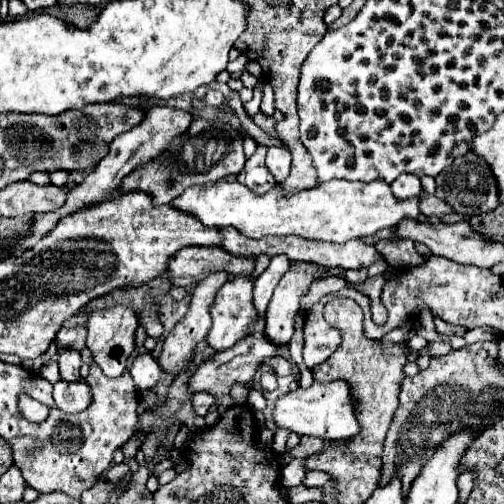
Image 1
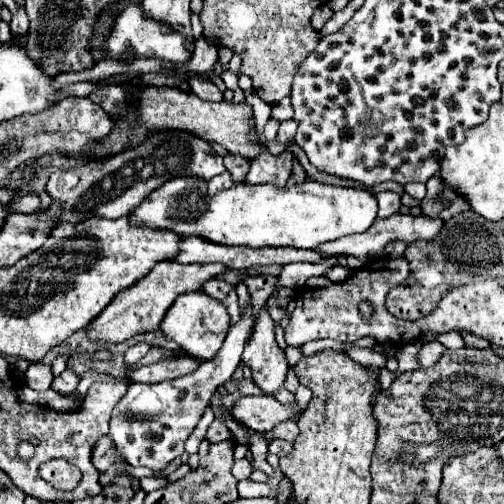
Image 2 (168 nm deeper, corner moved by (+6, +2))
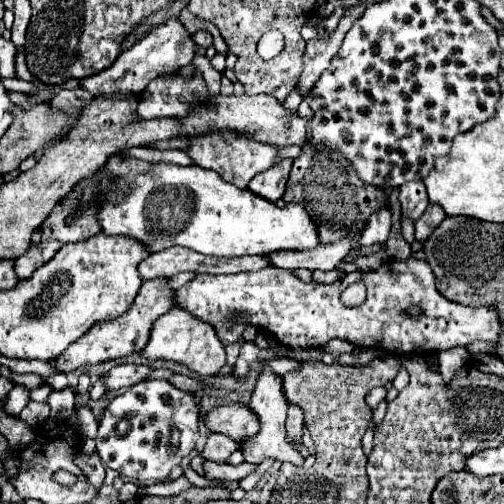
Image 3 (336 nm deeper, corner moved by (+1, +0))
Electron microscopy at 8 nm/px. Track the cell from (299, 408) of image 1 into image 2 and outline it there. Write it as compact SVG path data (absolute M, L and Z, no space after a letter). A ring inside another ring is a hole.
M242 396L228 410L230 416L250 430L266 432L282 420L300 414L298 404L284 406L272 396Z

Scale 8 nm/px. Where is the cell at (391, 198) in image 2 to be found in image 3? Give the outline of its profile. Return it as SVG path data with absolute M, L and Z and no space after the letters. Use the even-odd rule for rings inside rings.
M383 206L381 210L375 210L373 216L369 218L361 244L369 246L375 242L385 242L389 238L389 232L391 232L391 210L387 206Z

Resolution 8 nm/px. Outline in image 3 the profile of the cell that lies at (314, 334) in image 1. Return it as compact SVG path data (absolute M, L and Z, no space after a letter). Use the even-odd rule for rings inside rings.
M407 258L403 262L385 262L381 268L373 272L351 272L343 278L339 278L333 284L317 284L317 282L301 282L297 276L285 270L277 270L275 266L257 270L257 272L241 272L233 276L197 276L193 282L177 290L177 304L197 318L209 322L215 326L219 338L223 344L237 342L245 330L245 326L251 322L253 326L267 328L275 334L275 338L287 346L287 348L311 348L311 346L325 346L329 340L339 338L339 340L349 340L353 346L363 346L363 348L379 348L387 350L391 354L411 354L411 352L441 352L447 348L455 346L467 346L475 340L485 340L485 342L497 342L499 340L499 316L495 306L465 306L457 302L449 302L443 298L437 288L435 288L435 276L425 260L417 258ZM355 280L361 280L367 288L367 300L361 306L355 308L345 308L339 300L341 292L351 286ZM417 306L421 308L423 316L419 320L411 320L403 316L405 308Z

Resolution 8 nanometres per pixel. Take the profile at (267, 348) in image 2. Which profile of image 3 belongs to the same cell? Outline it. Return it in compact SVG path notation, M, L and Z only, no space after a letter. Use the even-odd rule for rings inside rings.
M261 360L263 368L259 372L259 378L255 382L255 390L253 390L253 396L251 396L251 402L249 402L249 408L259 416L261 420L261 430L249 438L249 442L245 444L243 448L243 454L245 454L245 462L251 462L251 464L261 464L265 458L275 458L279 462L291 462L295 466L301 466L303 464L303 458L299 452L295 452L291 448L291 444L287 442L285 438L285 418L287 418L287 408L289 408L289 400L285 398L283 394L283 378L279 374L275 374L269 366L267 366L267 360Z

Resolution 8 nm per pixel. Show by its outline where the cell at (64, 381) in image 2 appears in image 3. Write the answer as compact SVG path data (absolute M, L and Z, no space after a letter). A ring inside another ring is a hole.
M71 386L63 390L55 390L47 398L47 404L51 406L51 418L57 422L65 422L75 412L75 390Z

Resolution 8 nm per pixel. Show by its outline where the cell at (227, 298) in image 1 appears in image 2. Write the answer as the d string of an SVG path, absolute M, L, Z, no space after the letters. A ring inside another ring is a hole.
M200 290L178 296L178 300L168 308L164 320L160 322L160 330L168 340L174 340L180 348L184 348L188 356L204 362L204 360L212 360L220 350L224 336L228 332L228 322L230 318L226 308L218 300L208 296L204 290Z

